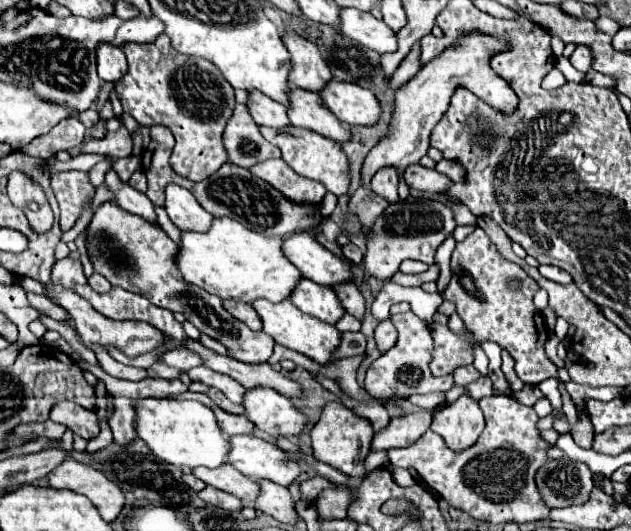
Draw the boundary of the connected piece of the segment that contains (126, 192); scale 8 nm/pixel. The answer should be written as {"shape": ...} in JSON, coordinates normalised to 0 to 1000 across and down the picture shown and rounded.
{"shape":[[[173,316],[166,324],[166,343],[163,343],[176,362],[179,362],[179,377],[195,388],[195,395],[208,399],[208,403],[220,403],[230,414],[246,418],[246,395],[242,395],[242,380],[233,373],[233,365],[214,358],[204,343],[195,343],[185,324],[179,316]]]}

